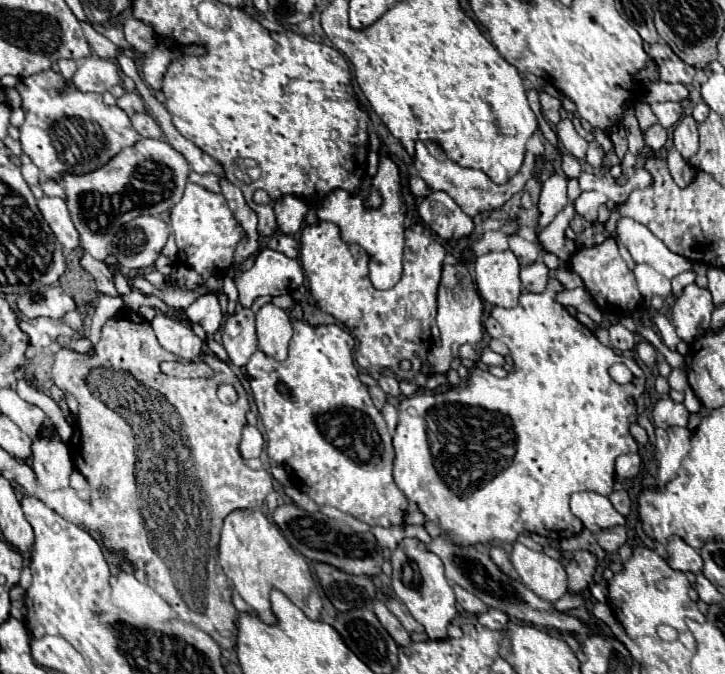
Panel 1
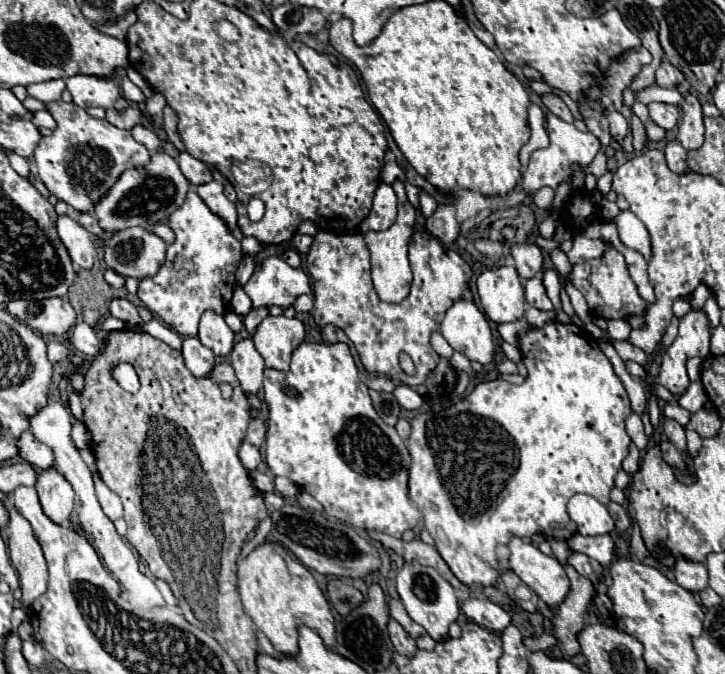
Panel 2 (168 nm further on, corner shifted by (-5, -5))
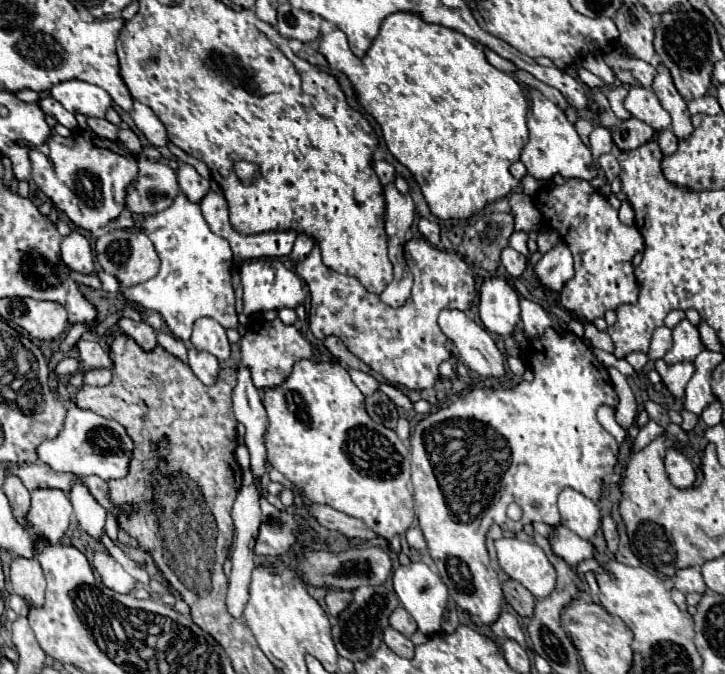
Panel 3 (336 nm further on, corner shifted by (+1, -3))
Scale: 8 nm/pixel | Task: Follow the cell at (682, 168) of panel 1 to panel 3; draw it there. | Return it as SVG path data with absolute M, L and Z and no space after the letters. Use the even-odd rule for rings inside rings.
M666 129L666 131L662 131L658 135L658 143L660 143L660 149L662 149L664 155L672 155L676 151L676 147L678 147L678 139L670 129Z

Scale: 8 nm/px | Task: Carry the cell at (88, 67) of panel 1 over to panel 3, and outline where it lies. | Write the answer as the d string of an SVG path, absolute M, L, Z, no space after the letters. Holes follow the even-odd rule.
M62 81L50 89L50 95L70 113L82 113L86 117L104 117L112 105L110 95L86 81Z

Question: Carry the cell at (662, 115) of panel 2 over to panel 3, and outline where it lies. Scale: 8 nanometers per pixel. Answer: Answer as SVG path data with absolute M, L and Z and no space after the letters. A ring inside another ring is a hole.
M630 87L624 107L632 113L632 117L648 123L654 131L662 131L670 127L670 115L662 109L652 89L646 87Z

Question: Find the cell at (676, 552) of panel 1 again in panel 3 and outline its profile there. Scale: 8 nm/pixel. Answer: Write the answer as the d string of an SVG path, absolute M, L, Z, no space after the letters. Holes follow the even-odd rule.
M688 567L688 569L680 569L676 571L676 575L672 577L676 589L680 589L682 593L704 593L706 591L706 583L702 579L700 567Z

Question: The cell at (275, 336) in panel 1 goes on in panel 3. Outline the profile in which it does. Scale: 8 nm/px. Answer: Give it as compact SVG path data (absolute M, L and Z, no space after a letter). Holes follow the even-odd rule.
M280 319L264 321L260 327L246 331L246 335L240 339L240 351L242 351L242 365L250 369L252 381L254 381L256 389L260 389L260 391L266 389L266 387L278 387L280 383L284 383L284 379L292 373L292 367L294 367L296 361L300 361L300 359L312 359L312 361L316 361L314 351L312 351L312 345L298 333L296 327L284 325Z

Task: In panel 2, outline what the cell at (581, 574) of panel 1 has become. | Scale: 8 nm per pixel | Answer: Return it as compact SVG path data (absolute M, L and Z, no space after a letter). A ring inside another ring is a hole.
M564 563L564 569L568 573L568 579L572 583L568 597L558 605L558 617L550 613L550 609L544 609L544 603L540 601L540 611L546 617L554 619L554 635L558 639L558 649L550 653L552 657L564 657L564 655L576 655L580 651L578 645L578 633L584 627L584 613L588 609L588 603L592 601L594 587L588 577L582 577L576 573L570 565Z

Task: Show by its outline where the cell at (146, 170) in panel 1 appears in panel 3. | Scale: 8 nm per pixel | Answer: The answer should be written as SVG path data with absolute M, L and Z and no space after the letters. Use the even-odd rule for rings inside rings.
M138 157L138 179L128 187L128 209L138 215L154 215L168 209L178 195L176 173L158 161Z

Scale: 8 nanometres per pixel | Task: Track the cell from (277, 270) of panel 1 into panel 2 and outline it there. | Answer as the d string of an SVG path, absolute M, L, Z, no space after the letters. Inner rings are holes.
M268 257L262 261L262 269L256 271L244 285L244 291L252 299L252 307L278 305L290 307L302 294L311 294L310 279L302 269L290 267L280 257Z

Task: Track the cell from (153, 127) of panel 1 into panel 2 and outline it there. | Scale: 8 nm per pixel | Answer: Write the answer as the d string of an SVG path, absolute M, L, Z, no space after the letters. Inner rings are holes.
M144 125L132 127L132 137L134 137L138 143L142 143L148 151L158 151L160 145L162 145L162 141L158 139L158 135L156 135L150 127L144 127Z

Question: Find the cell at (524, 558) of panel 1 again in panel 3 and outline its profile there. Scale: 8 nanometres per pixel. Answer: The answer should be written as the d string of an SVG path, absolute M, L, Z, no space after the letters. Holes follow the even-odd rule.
M502 537L494 541L502 571L522 583L536 599L544 599L554 591L556 571L536 543Z

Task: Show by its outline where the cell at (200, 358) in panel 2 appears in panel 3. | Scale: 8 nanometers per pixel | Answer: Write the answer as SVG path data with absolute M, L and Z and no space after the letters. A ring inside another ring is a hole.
M190 349L188 351L188 359L190 359L190 369L194 371L194 375L204 383L204 385L212 385L218 379L218 371L220 371L220 363L214 355L206 353L206 351L196 351Z

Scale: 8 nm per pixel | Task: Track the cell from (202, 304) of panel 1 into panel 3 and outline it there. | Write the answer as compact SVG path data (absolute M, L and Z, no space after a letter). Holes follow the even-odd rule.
M202 317L194 323L190 341L196 351L208 351L218 361L226 361L230 357L230 343L226 339L226 329L210 317Z

